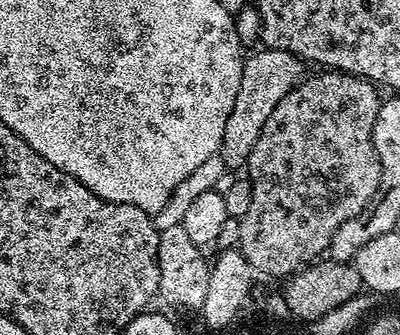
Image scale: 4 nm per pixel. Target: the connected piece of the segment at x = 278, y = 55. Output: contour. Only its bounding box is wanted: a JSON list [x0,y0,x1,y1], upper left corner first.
[219,48,298,171]

